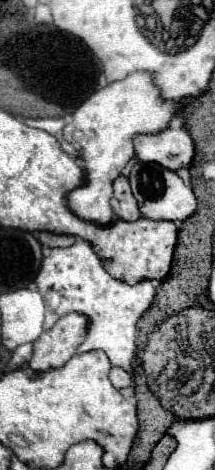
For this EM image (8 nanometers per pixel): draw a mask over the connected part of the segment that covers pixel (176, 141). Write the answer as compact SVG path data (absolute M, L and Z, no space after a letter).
M164 129L152 135L134 137L136 157L144 163L160 163L166 169L190 167L194 157L194 143L186 129Z

